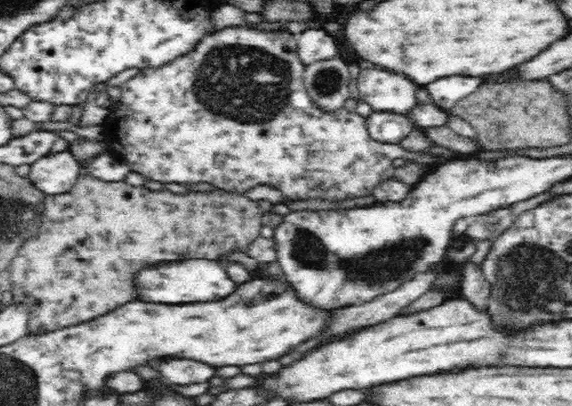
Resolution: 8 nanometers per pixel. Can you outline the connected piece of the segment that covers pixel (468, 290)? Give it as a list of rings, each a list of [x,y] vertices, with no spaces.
[[[468,262],[462,274],[462,298],[468,300],[476,310],[484,312],[490,302],[490,284],[486,284],[480,263]]]

